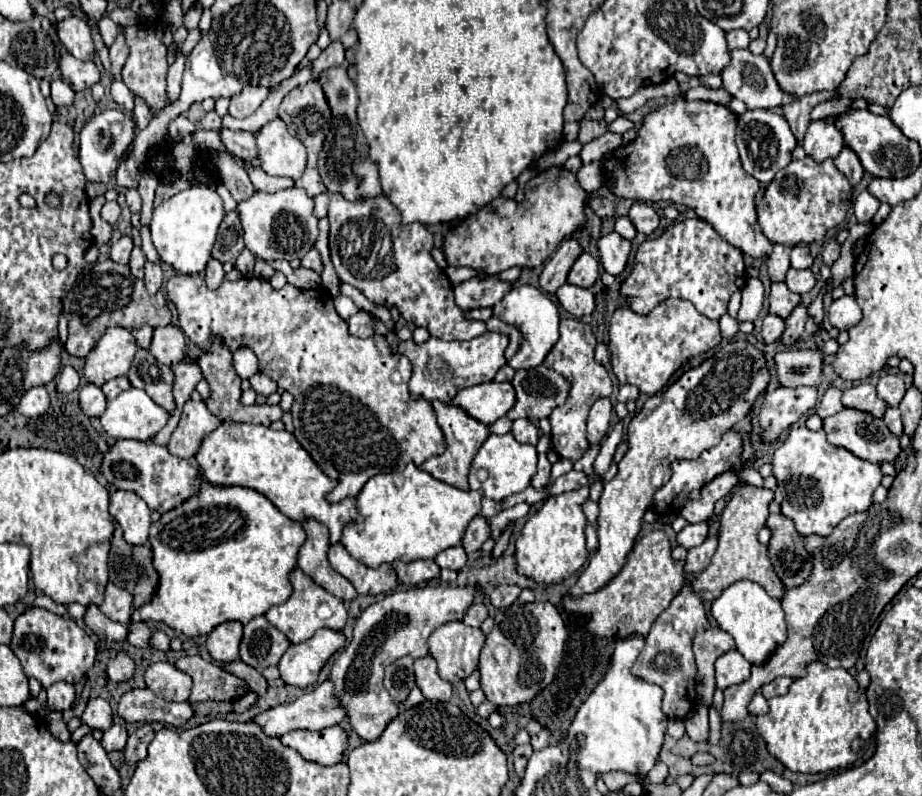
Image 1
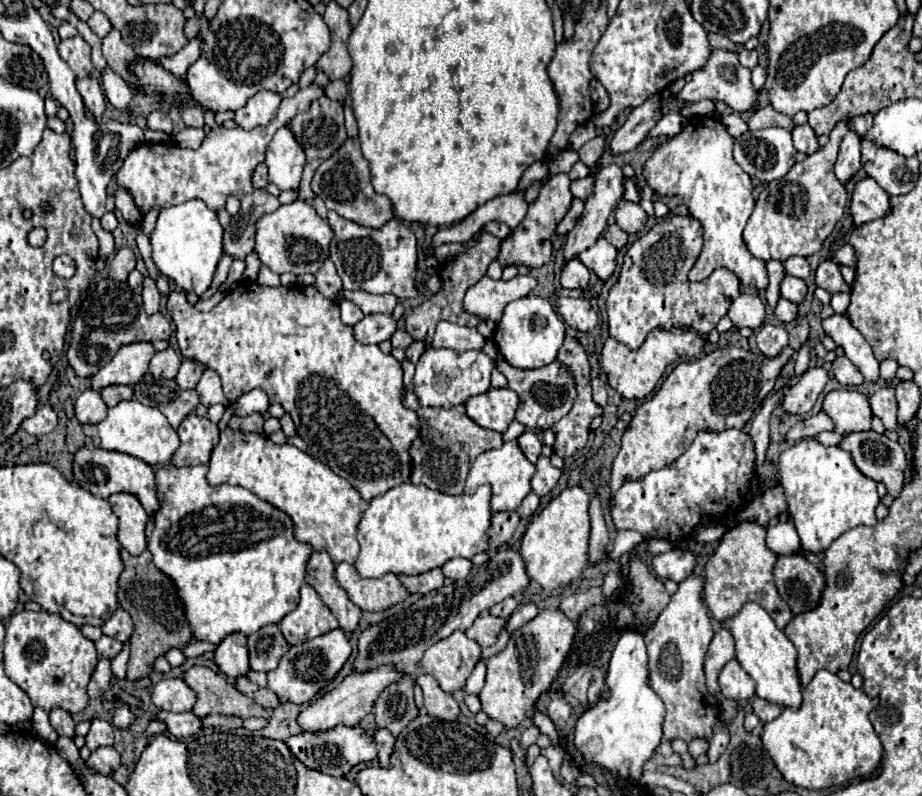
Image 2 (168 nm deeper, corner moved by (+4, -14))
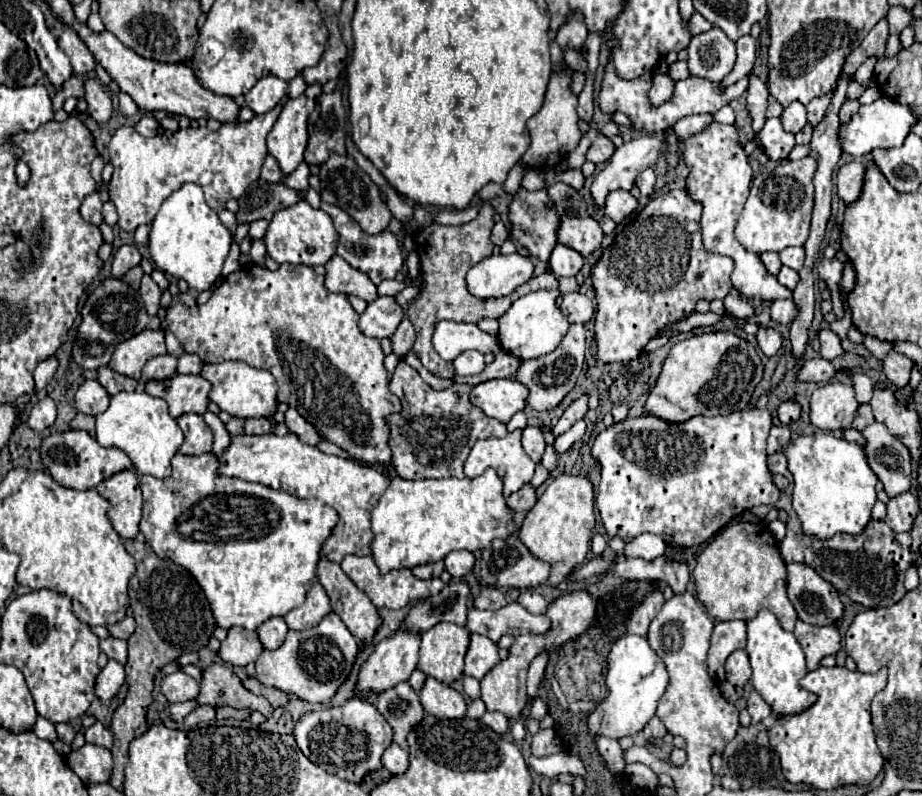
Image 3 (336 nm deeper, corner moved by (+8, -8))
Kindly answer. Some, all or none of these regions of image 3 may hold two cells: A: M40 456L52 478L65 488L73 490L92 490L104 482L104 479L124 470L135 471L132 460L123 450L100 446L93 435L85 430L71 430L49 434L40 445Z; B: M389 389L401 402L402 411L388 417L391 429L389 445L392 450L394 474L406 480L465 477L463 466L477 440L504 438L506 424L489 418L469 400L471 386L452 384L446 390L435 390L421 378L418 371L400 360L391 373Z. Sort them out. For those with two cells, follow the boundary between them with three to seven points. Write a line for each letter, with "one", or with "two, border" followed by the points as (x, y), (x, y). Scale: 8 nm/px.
A: one
B: one

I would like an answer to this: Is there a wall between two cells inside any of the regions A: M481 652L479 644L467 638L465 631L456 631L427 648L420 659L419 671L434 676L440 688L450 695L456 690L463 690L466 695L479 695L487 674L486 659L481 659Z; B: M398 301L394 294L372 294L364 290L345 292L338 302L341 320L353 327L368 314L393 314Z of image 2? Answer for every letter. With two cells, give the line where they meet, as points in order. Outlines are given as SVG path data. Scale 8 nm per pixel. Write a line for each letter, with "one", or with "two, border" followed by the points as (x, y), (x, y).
A: two, border (480, 658), (465, 679), (463, 689)
B: two, border (341, 299), (353, 301), (365, 314)

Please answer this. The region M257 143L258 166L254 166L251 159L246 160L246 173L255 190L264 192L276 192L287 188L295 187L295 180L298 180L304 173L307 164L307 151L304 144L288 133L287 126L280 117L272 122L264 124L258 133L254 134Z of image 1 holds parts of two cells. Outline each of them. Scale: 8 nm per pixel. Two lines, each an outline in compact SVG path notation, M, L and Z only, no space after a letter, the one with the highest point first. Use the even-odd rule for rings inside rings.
M280 117L264 124L254 135L259 167L266 174L292 180L300 178L307 164L307 151L298 138L288 133Z
M251 159L246 160L246 173L255 190L264 192L276 192L287 188L295 187L295 180L288 177L269 176L258 166L254 166Z

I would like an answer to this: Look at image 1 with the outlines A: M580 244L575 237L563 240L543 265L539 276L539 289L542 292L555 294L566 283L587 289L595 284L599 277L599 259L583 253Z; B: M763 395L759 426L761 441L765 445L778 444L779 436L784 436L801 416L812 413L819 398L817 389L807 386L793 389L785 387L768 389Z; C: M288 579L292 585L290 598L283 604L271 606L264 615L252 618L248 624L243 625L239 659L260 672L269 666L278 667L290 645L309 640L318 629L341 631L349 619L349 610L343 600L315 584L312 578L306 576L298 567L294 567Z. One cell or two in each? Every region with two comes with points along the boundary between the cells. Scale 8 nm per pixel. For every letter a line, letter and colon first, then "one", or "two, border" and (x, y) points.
A: two, border (582, 252), (573, 262), (567, 274), (567, 282)
B: one
C: two, border (262, 615), (285, 635), (290, 644)

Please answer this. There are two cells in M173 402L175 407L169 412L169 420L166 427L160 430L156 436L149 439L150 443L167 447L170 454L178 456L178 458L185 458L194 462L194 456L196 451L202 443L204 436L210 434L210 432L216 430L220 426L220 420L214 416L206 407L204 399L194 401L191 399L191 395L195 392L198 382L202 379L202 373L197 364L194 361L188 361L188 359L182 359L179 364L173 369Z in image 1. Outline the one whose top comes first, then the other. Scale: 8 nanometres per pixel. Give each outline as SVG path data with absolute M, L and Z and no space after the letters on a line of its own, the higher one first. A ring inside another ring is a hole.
M182 359L179 364L173 369L173 402L175 407L169 412L169 420L166 427L160 430L156 436L149 439L150 443L167 447L171 438L172 432L178 426L182 414L182 409L191 395L195 392L198 382L202 379L202 373L197 364L194 361L188 361L188 359Z
M189 399L183 406L180 422L171 434L167 450L178 458L194 462L204 436L216 430L220 424L220 420L206 407L204 399Z

